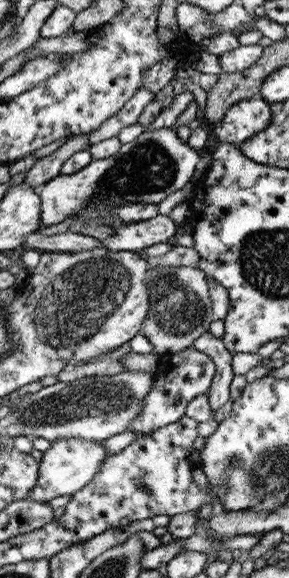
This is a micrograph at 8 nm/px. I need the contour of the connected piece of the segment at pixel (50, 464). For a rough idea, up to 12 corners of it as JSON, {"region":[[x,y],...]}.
{"region":[[53,440],[24,499],[47,504],[92,480],[99,441]]}

